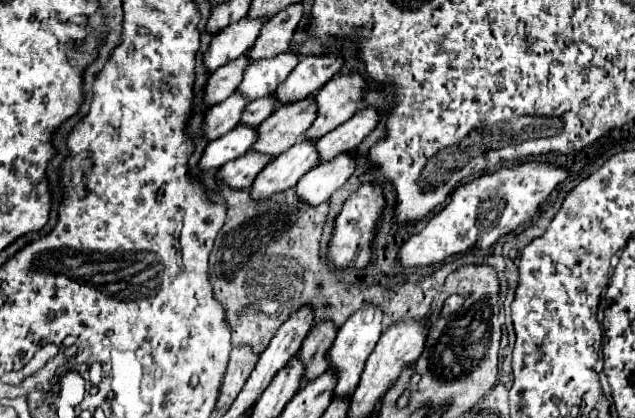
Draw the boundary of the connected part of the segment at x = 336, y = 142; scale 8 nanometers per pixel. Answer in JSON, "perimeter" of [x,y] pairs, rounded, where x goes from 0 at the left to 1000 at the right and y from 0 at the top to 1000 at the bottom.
{"perimeter":[[[576,254],[567,268],[561,268],[551,287],[545,287],[532,306],[526,306],[523,316],[510,321],[498,340],[498,354],[501,354],[501,368],[504,368],[504,388],[523,383],[535,364],[557,359],[595,301],[598,282],[602,282],[598,263],[592,263],[586,254]]]}

